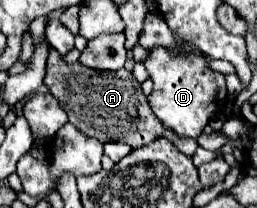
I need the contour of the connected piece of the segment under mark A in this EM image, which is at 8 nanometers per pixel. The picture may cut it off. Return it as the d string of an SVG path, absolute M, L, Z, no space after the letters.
M50 48L48 60L46 60L46 78L44 82L48 84L50 92L58 98L62 108L68 114L68 120L86 136L92 136L100 142L124 142L130 148L142 148L158 138L168 138L170 142L176 144L176 148L184 152L195 153L198 144L195 139L186 136L178 136L176 132L164 128L164 124L158 120L158 116L152 112L148 98L144 96L140 82L128 72L126 68L118 72L100 72L92 70L88 74L88 68L84 66L84 74L74 74L78 72L78 66L64 64L62 56L58 50Z

